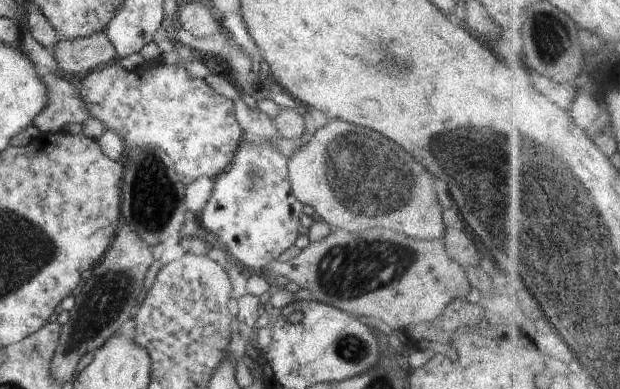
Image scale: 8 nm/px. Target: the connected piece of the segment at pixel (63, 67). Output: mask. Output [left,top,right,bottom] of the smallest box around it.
[52,31,115,74]

